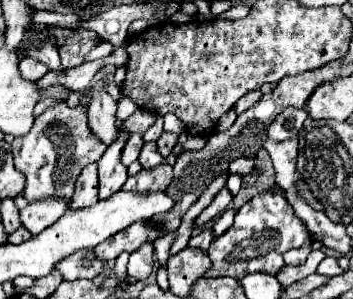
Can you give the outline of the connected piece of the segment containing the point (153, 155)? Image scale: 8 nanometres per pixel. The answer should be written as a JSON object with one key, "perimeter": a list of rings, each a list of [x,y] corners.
{"perimeter":[[[144,143],[142,147],[142,153],[138,157],[138,161],[142,163],[144,169],[154,169],[156,165],[162,165],[162,163],[168,163],[173,166],[179,154],[171,155],[171,159],[164,159],[158,149],[156,149],[156,143]]]}

